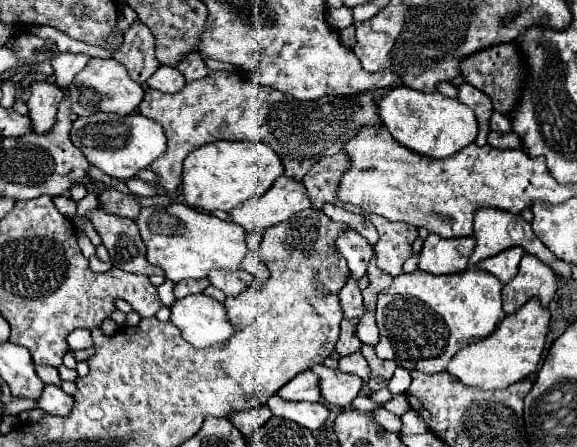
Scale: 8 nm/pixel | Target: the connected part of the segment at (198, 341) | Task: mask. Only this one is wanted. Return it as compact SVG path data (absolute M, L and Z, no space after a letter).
M206 294L176 300L170 306L170 322L194 348L226 342L234 334L234 326L226 318L226 308Z

